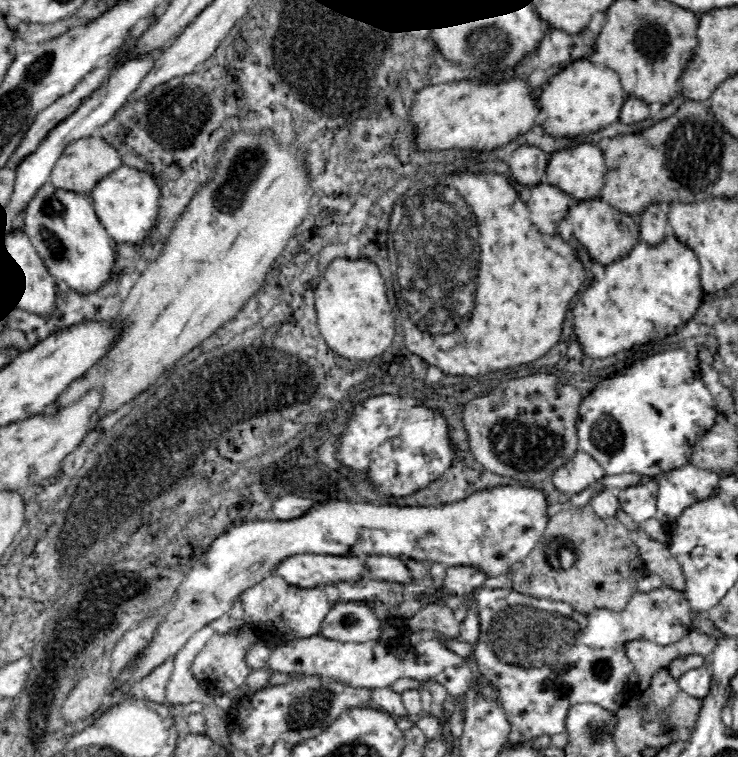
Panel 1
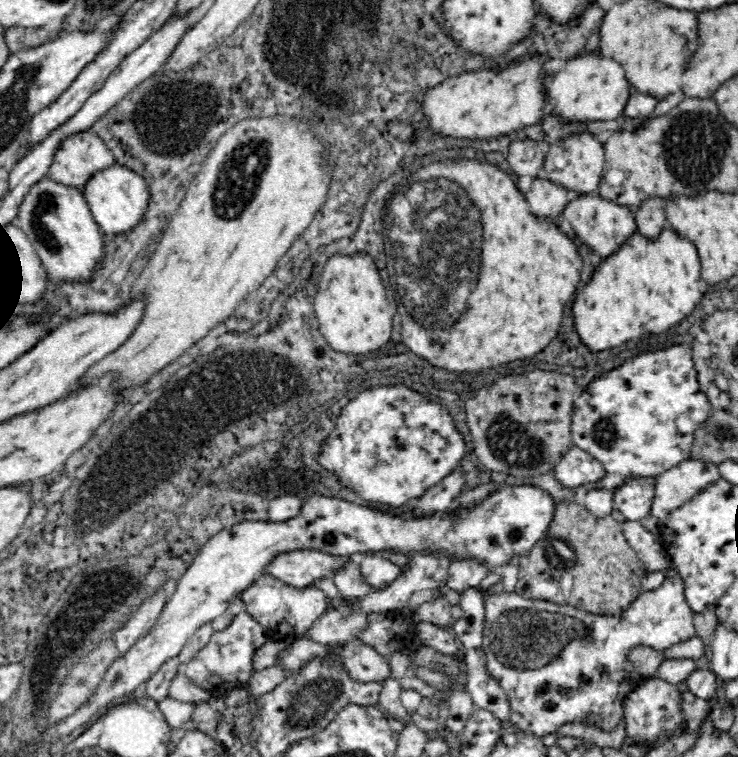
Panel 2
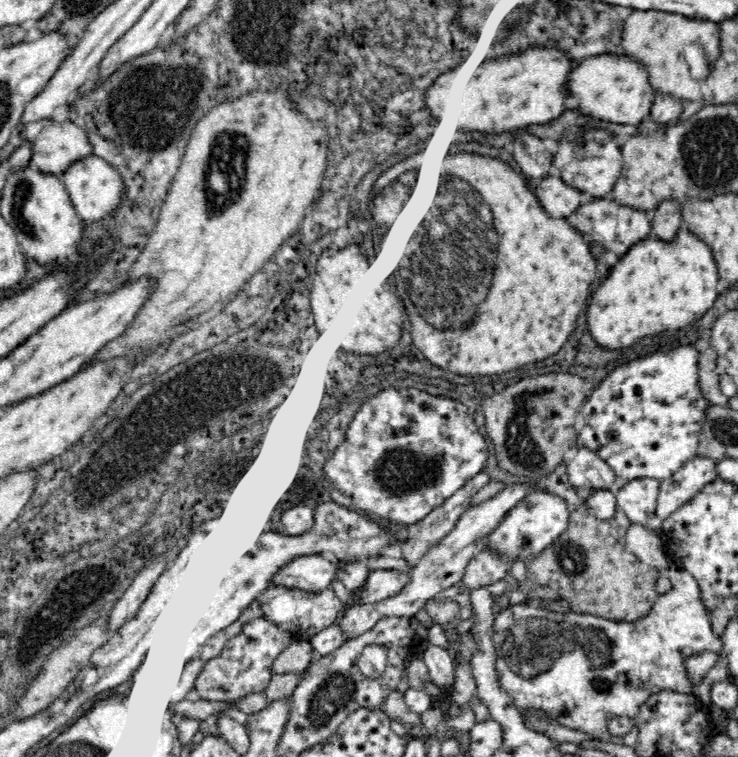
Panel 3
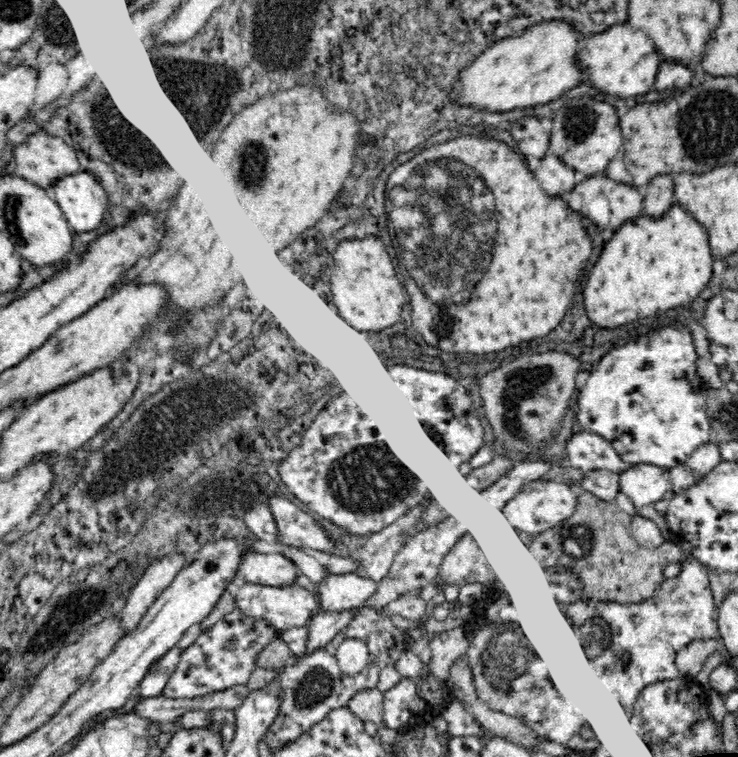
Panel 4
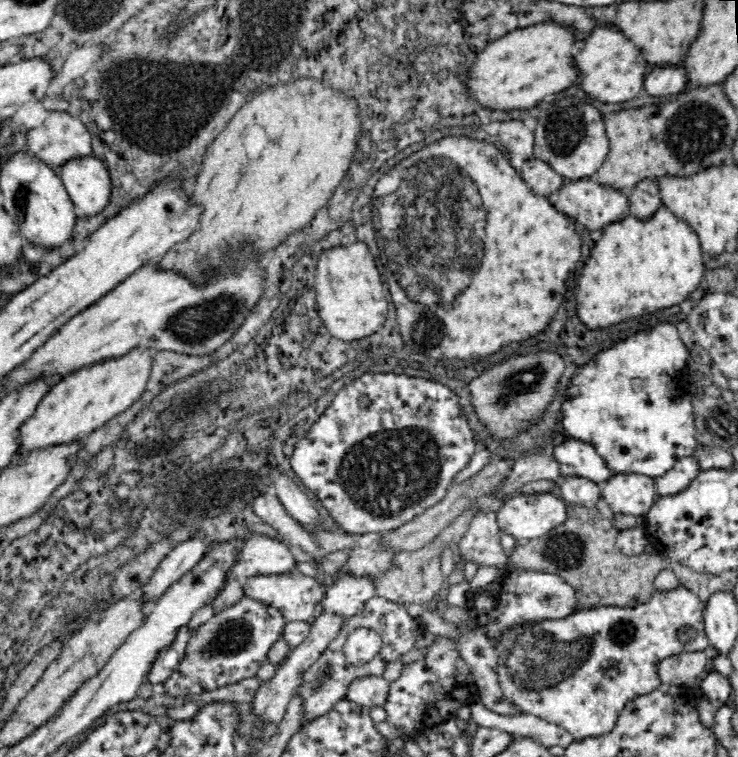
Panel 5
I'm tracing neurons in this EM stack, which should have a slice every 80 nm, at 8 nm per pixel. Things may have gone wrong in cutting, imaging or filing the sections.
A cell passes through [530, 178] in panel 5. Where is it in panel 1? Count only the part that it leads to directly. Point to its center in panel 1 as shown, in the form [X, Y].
[548, 205]

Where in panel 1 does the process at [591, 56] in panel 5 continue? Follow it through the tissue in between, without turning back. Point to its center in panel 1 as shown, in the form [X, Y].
[582, 99]

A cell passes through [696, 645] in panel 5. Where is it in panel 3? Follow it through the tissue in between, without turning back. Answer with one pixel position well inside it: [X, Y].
[581, 669]

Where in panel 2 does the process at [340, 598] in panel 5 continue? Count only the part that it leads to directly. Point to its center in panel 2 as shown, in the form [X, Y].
[377, 573]

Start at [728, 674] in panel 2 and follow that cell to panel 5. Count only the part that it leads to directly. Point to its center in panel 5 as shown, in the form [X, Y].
[722, 620]

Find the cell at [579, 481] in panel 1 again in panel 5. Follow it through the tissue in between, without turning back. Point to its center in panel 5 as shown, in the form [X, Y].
[575, 457]

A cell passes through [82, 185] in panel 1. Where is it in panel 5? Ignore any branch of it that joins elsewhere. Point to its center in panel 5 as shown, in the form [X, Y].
[62, 137]

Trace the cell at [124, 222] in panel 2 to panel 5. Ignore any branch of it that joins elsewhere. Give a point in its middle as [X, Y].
[87, 179]

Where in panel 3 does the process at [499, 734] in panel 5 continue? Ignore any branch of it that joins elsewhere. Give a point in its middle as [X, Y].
[485, 738]

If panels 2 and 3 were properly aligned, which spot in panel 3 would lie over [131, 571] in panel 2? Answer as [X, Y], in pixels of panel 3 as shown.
[119, 565]

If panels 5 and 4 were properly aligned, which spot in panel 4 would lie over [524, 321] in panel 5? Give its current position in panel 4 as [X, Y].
[534, 313]

